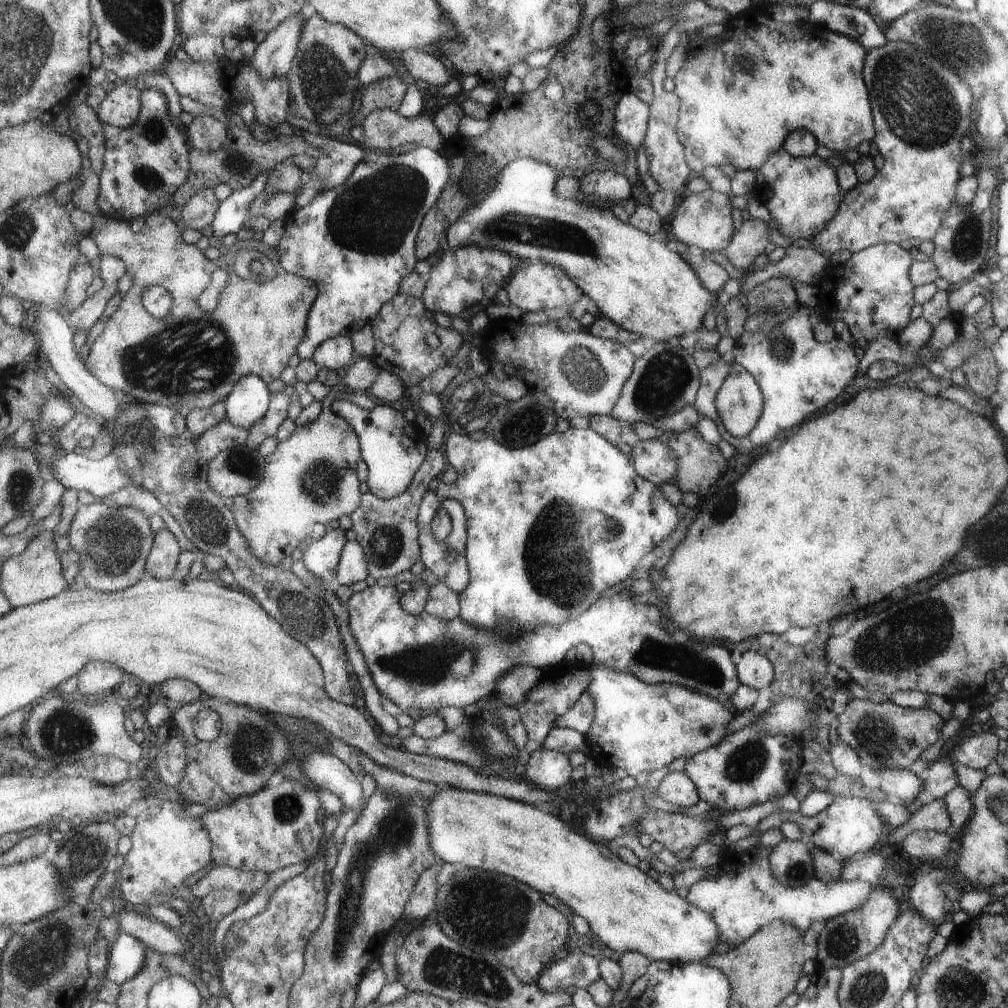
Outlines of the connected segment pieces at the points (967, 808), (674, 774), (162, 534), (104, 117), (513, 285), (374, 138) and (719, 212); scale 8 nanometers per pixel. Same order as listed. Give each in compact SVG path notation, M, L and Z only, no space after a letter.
M957 783L949 792L944 794L943 800L950 820L948 833L951 838L957 838L971 816L973 807L970 802L970 795Z
M669 771L654 791L675 806L693 806L700 799L695 785L683 771Z
M167 526L156 533L154 548L146 565L146 575L159 579L171 579L175 568L178 568L182 554L179 540Z
M123 82L114 90L109 90L107 98L103 100L98 110L98 118L104 124L111 124L120 128L131 128L141 116L143 108L142 87L138 82Z
M531 260L519 272L515 272L515 275L508 280L506 291L510 303L526 313L566 305L574 306L584 296L583 290L575 284L575 280L569 274L543 260Z
M390 109L375 110L363 120L364 137L360 142L368 151L391 150L404 144L417 144L419 147L439 151L445 141L443 134L429 116L405 117Z
M706 189L697 194L682 197L681 202L673 210L671 233L673 237L685 245L701 248L703 254L718 252L729 243L733 236L733 222L731 219L732 206L729 198L722 193Z

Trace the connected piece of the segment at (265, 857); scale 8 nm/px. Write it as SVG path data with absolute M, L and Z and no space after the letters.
M283 782L275 788L263 788L259 792L236 799L233 804L207 811L202 817L203 826L207 828L211 842L213 842L212 858L217 865L234 867L238 870L259 872L266 874L277 872L291 864L312 861L321 853L323 840L323 820L325 810L321 806L319 794L315 788L305 788L301 782Z

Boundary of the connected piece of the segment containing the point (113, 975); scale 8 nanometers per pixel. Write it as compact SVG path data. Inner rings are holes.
M119 933L113 939L110 949L105 970L106 980L121 985L143 970L147 960L147 947L141 940Z

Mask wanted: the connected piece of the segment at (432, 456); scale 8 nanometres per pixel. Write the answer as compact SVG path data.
M443 450L428 452L426 463L415 474L410 488L399 496L385 499L372 493L365 493L359 508L350 515L352 530L367 556L369 576L379 578L395 578L397 574L410 571L416 562L422 561L420 548L420 525L418 522L423 498L429 491L429 484L442 475L447 466L447 454Z

